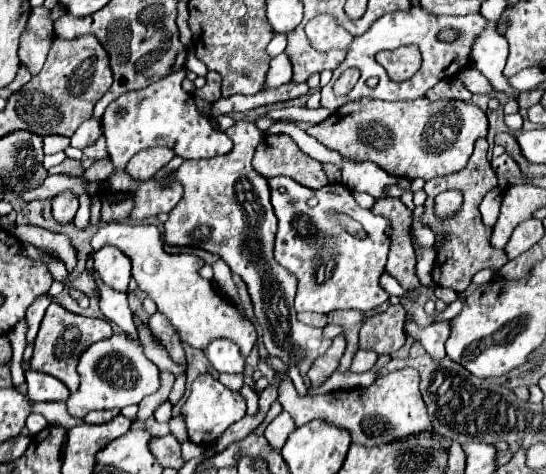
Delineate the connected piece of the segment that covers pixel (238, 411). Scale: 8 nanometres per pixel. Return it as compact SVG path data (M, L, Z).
M211 374L199 376L193 386L191 386L191 396L187 398L187 402L183 404L181 412L185 414L185 422L187 422L187 430L189 430L189 440L209 448L215 444L215 440L219 440L219 436L237 420L241 420L245 416L245 398L239 392L233 392L229 388L225 388L217 378L213 378Z

